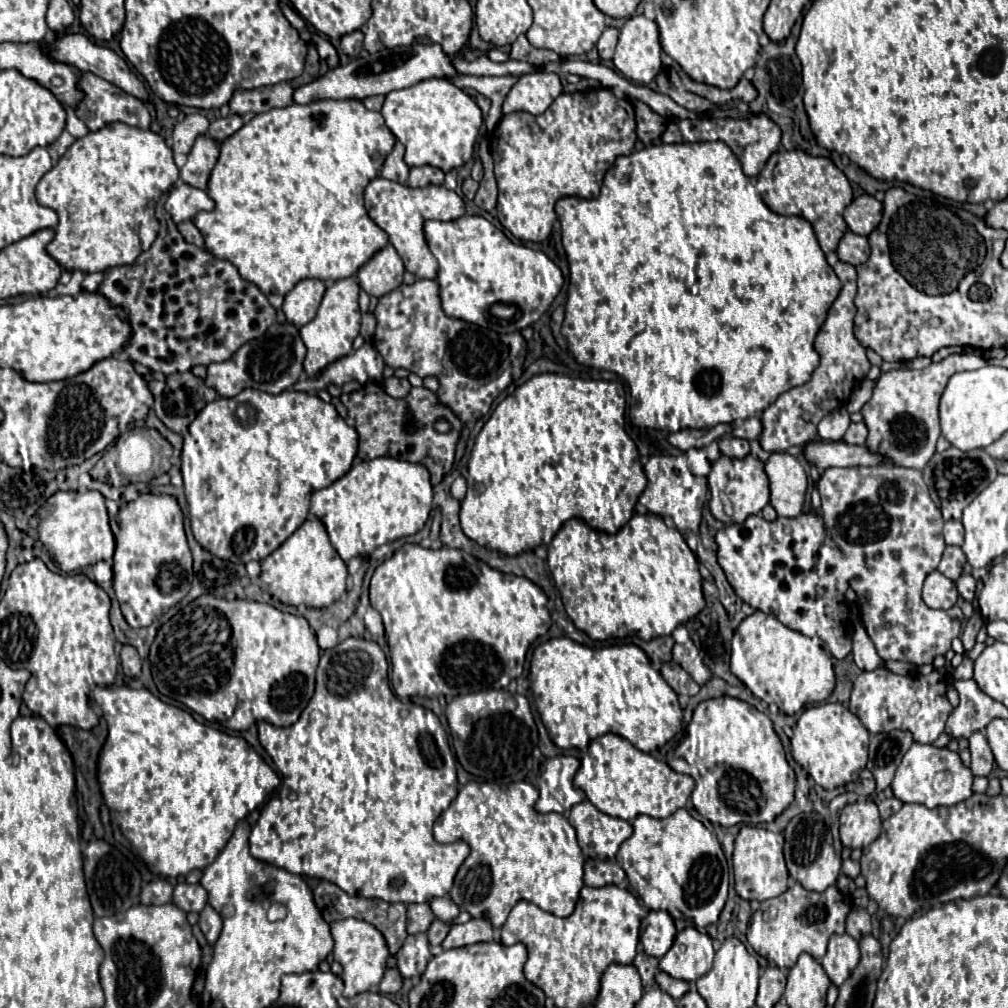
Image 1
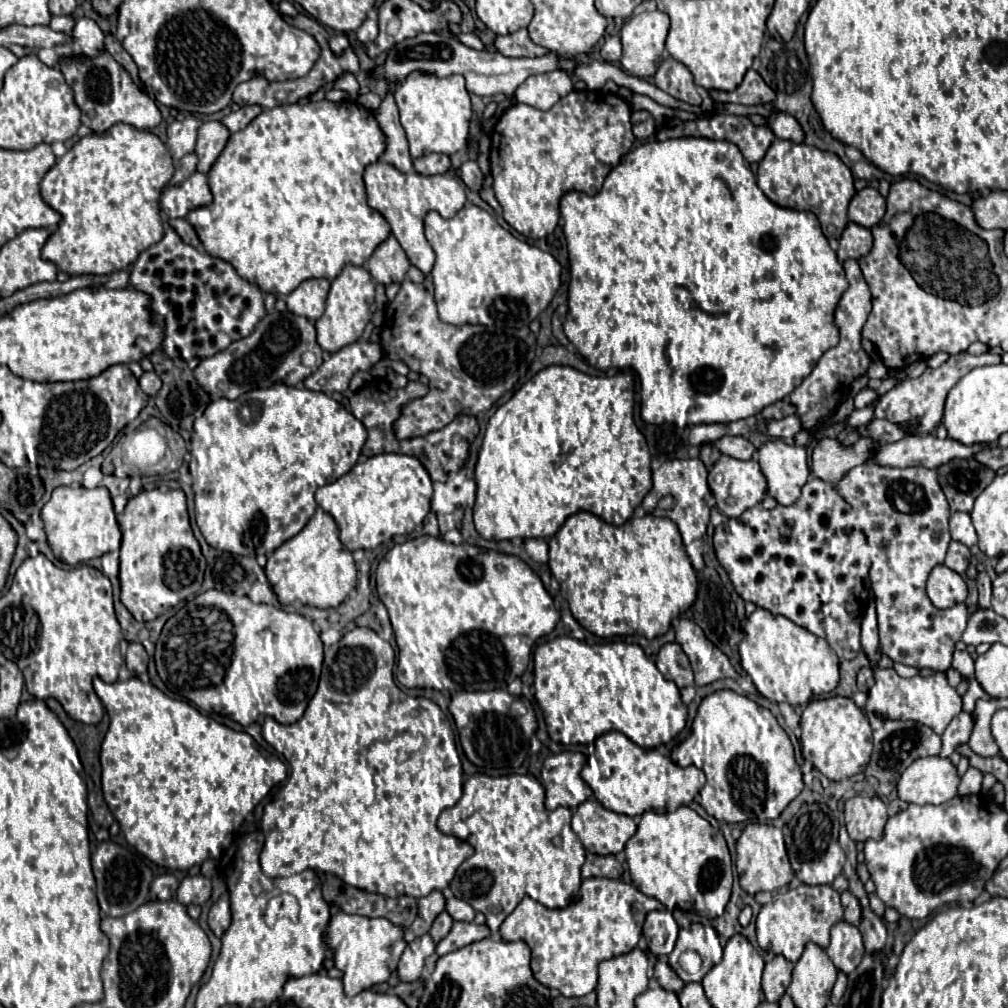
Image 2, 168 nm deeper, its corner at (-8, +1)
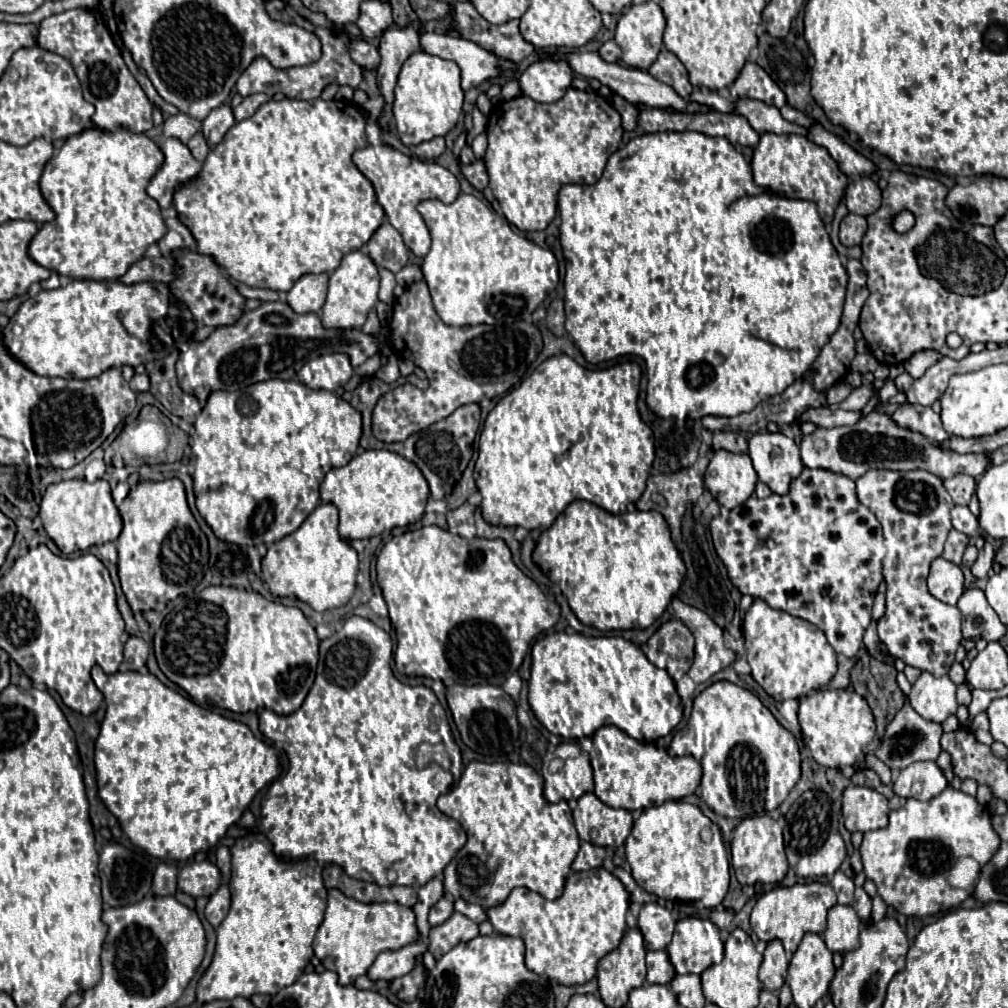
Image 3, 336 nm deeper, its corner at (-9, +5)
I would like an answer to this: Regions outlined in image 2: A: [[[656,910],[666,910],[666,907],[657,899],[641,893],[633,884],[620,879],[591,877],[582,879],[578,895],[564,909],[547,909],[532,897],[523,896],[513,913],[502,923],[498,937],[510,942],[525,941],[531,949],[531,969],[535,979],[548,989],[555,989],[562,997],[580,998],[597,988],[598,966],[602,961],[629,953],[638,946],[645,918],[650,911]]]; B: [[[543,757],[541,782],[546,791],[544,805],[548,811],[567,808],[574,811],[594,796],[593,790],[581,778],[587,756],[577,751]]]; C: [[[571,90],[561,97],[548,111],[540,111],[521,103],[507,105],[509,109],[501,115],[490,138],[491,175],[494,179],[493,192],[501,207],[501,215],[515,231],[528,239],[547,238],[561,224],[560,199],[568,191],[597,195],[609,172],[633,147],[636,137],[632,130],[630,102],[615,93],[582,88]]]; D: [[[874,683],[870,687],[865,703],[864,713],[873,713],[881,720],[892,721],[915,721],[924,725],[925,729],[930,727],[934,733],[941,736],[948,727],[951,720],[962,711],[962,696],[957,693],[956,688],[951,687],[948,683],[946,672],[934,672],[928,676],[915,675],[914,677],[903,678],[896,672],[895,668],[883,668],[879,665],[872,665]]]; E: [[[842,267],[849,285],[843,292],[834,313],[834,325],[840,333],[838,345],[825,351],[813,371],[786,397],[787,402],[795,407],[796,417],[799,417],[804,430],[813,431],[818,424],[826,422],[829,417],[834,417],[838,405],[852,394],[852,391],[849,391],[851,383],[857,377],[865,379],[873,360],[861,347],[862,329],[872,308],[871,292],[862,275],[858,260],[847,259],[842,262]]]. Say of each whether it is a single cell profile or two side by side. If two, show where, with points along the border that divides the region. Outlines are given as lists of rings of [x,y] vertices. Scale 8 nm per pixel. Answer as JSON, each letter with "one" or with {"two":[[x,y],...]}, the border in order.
{"A":"one","B":"one","C":"one","D":"one","E":"one"}

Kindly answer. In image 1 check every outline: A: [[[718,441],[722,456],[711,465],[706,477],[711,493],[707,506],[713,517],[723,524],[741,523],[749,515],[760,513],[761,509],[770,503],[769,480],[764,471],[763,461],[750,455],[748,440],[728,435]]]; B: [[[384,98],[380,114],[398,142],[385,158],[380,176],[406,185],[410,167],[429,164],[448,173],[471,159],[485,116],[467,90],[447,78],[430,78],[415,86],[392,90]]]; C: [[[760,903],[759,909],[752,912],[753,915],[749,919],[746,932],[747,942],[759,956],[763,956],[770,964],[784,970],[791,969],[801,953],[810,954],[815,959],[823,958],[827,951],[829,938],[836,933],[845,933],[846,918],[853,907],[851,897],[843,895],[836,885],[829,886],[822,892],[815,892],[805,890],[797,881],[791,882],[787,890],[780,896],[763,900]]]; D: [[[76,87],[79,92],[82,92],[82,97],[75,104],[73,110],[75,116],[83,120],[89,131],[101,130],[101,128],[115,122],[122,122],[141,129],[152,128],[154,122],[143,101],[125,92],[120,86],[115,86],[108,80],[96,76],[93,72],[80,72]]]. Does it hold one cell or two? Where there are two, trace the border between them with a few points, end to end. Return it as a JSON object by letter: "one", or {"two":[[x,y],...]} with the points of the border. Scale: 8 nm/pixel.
{"A":{"two":[[722,455],[738,458],[749,455]]},"B":{"two":[[398,140],[404,148],[403,159],[409,167]]},"C":"one","D":"one"}

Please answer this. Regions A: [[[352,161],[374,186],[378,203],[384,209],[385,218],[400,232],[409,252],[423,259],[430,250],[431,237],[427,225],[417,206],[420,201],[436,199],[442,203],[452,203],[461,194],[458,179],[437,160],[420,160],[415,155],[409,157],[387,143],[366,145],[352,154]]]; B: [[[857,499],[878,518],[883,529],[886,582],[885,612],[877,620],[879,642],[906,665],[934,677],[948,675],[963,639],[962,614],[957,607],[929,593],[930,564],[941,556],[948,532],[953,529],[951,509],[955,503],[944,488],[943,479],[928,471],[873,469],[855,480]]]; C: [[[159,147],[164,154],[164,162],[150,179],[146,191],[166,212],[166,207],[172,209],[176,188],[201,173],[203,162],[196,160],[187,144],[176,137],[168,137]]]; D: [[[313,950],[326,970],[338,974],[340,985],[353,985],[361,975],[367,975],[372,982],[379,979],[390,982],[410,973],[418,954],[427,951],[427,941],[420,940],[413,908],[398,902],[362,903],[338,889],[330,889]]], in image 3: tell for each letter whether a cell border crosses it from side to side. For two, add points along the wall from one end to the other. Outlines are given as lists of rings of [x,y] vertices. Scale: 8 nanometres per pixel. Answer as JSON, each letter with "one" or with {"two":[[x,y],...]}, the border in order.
{"A":"one","B":"one","C":"one","D":{"two":[[419,940],[416,939],[399,948],[382,950],[375,957],[365,972],[366,974]]}}

